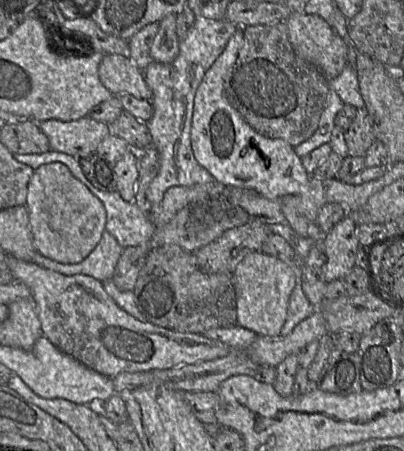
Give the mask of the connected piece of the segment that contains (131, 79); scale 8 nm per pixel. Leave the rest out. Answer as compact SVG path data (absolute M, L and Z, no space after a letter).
M104 55L98 75L101 83L112 95L128 93L137 99L151 100L152 92L143 78L142 71L128 56Z

